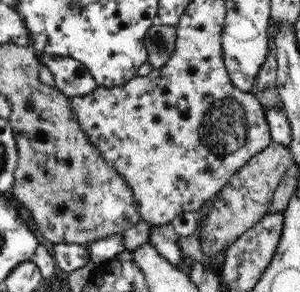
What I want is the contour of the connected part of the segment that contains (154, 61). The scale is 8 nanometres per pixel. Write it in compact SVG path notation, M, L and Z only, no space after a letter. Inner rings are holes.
M155 23L149 28L144 43L148 50L148 62L154 70L159 70L170 62L171 56L175 52L175 46L177 46L176 38L176 26Z

